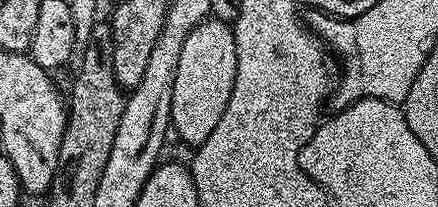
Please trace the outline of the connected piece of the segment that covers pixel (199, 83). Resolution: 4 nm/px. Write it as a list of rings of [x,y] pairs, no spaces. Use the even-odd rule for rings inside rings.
[[[206,17],[187,33],[176,70],[175,89],[172,90],[170,121],[171,131],[178,135],[190,149],[196,149],[211,137],[235,85],[237,72],[237,42],[230,24]]]

